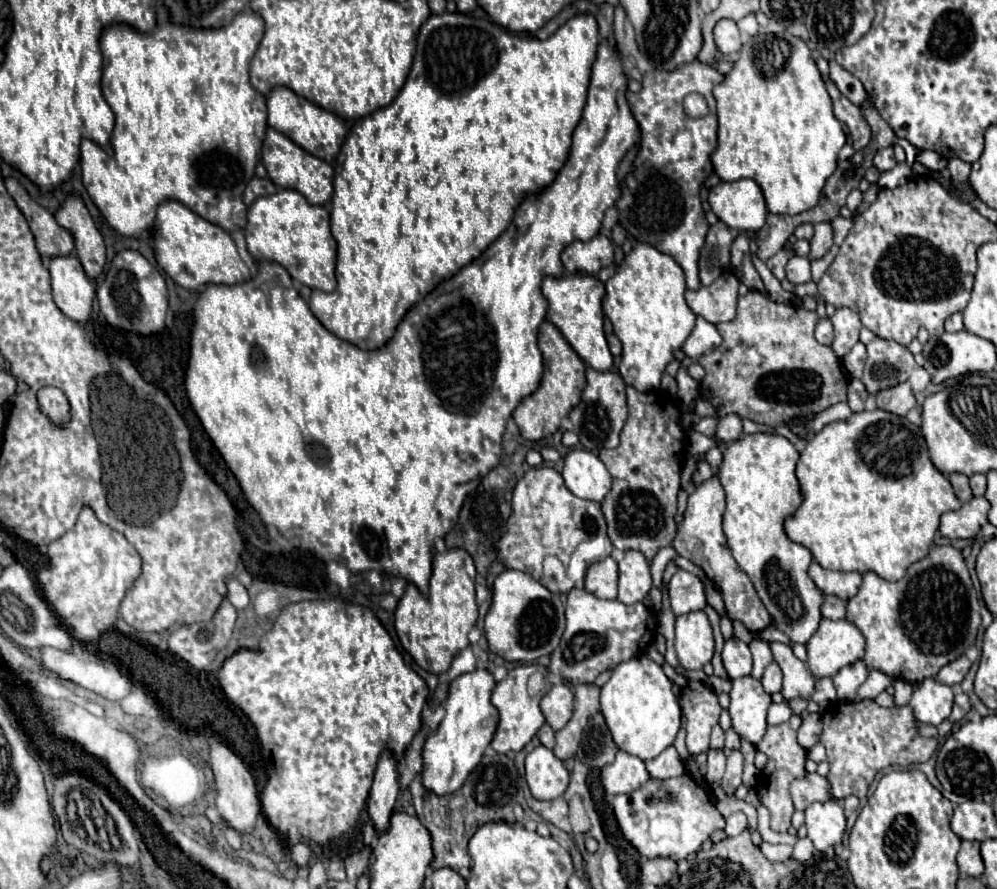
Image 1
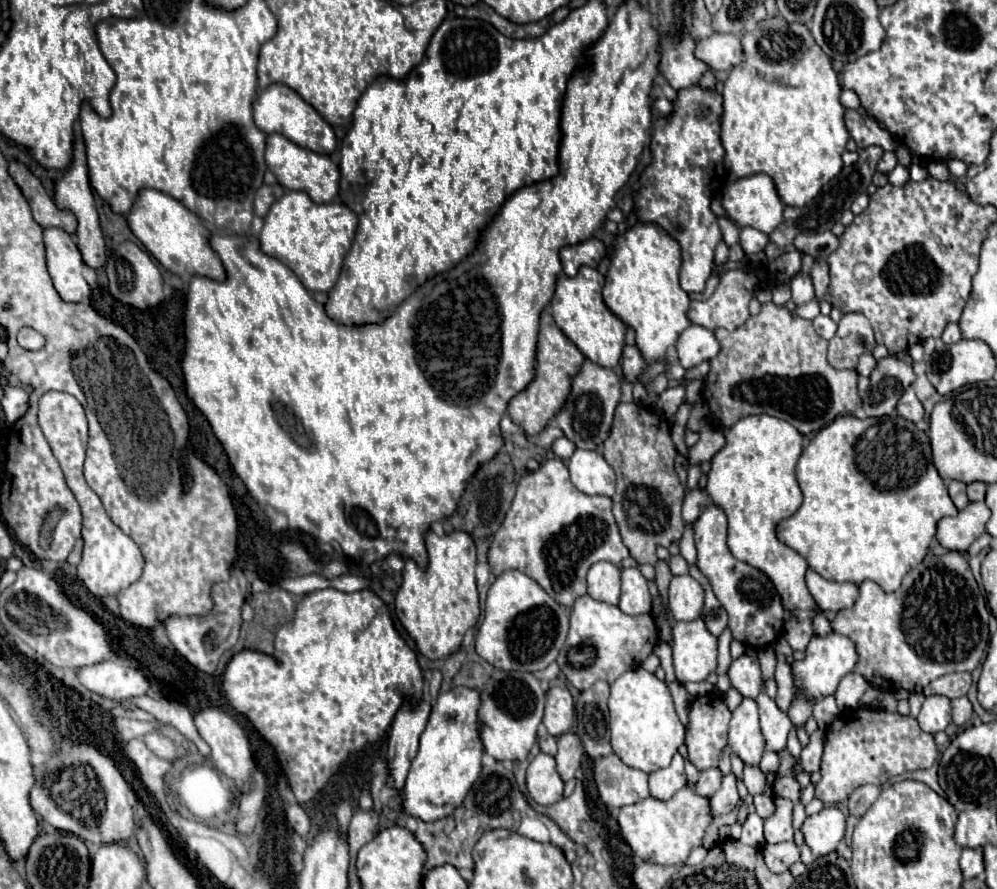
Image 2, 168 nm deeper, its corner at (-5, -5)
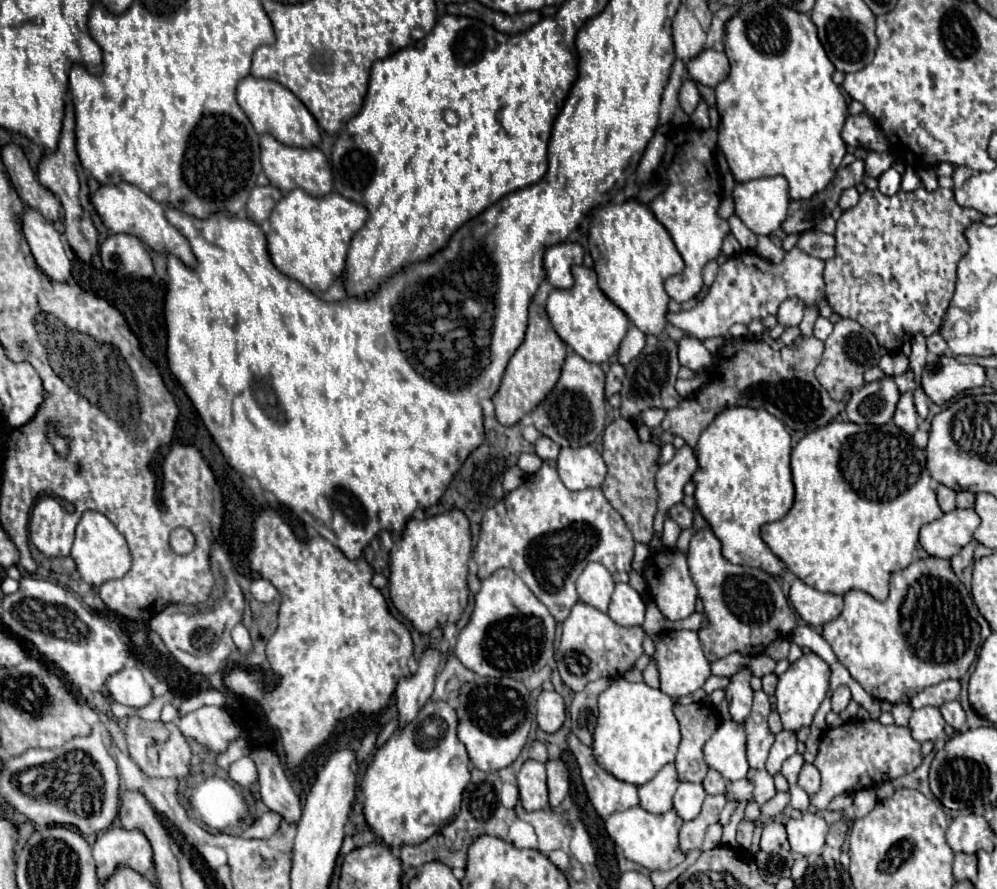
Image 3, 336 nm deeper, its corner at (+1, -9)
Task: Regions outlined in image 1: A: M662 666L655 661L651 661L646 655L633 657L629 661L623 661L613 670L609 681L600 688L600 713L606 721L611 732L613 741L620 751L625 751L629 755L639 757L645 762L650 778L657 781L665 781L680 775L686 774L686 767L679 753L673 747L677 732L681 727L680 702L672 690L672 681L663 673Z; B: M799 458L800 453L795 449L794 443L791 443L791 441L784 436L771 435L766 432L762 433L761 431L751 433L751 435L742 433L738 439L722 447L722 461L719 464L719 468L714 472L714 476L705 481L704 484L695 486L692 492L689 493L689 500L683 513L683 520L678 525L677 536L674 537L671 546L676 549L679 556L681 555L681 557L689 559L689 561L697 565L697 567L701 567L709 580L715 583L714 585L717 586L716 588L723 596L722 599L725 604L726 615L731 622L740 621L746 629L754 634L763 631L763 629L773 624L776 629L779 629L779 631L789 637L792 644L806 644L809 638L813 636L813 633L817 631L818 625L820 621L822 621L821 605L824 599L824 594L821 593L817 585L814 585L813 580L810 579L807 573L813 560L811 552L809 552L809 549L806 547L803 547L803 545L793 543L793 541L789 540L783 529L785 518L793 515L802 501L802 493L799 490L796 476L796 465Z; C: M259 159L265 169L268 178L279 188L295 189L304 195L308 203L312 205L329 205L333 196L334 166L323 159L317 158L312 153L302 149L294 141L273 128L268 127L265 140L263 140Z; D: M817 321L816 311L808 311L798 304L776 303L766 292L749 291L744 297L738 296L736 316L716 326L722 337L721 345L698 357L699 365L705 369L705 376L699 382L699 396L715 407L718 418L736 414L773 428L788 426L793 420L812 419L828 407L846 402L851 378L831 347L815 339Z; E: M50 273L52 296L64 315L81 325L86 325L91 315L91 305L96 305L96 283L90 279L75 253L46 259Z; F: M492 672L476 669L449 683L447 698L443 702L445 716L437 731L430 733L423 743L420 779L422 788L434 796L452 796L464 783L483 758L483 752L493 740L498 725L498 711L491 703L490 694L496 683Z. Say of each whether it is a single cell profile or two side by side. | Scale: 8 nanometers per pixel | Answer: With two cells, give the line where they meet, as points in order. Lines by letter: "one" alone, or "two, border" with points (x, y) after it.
A: two, border (672, 746), (667, 746), (657, 756), (645, 762)
B: two, border (714, 476), (724, 492), (721, 528), (726, 545), (752, 582), (772, 623)
C: one
D: one
E: one
F: one

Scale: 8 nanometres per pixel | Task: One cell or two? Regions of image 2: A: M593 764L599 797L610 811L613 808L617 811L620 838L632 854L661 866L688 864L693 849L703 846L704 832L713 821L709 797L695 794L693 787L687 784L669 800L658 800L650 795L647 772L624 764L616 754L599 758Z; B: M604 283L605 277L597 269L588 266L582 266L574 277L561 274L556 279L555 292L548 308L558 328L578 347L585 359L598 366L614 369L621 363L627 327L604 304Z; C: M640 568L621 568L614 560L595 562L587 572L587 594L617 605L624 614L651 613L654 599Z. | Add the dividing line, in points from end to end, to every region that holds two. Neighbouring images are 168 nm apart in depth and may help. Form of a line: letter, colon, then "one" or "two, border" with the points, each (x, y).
A: two, border (650, 795), (640, 801), (622, 805), (616, 810)
B: one
C: two, border (621, 568), (620, 595), (617, 605)

